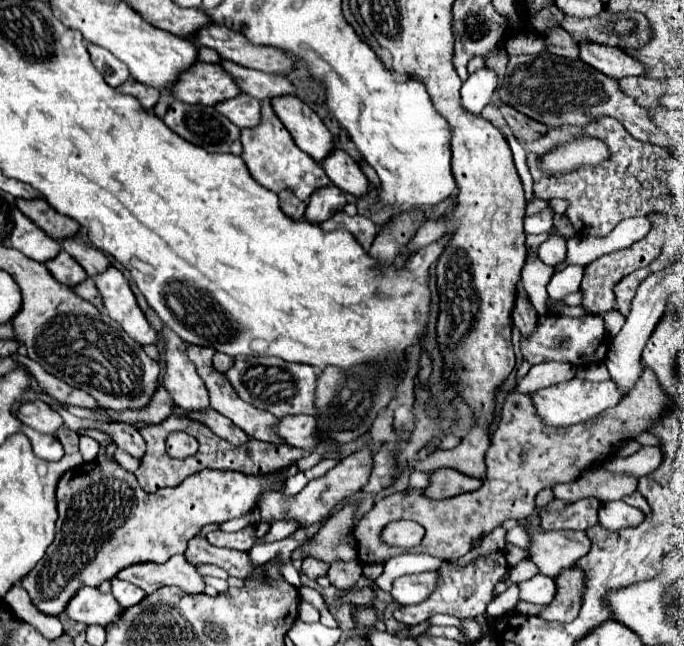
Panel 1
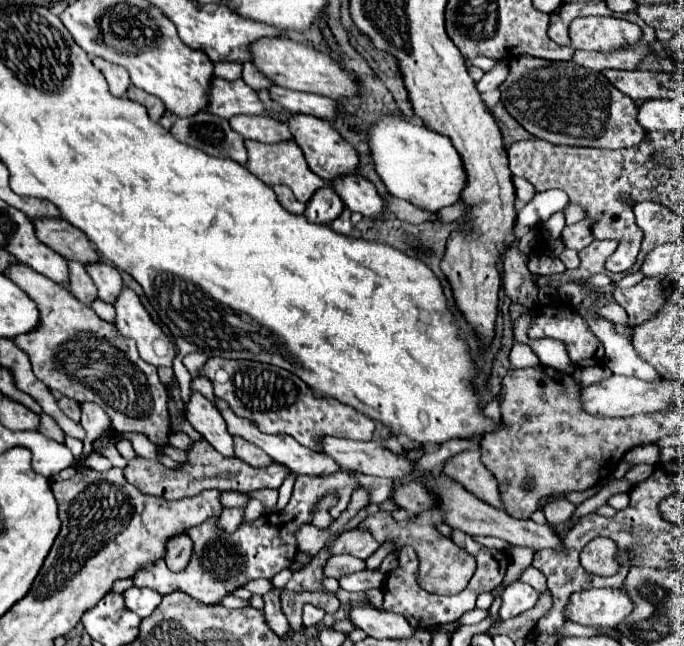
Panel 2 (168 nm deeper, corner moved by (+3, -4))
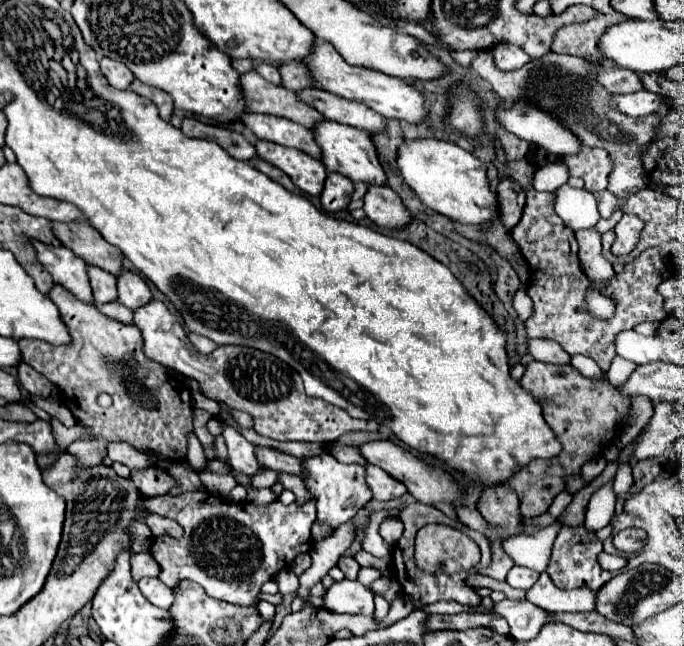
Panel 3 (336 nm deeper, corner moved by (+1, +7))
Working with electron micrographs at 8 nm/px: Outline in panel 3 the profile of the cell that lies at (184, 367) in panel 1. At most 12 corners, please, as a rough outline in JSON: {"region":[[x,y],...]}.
{"region":[[222,426],[228,464],[248,476],[262,468],[254,446],[234,426]]}

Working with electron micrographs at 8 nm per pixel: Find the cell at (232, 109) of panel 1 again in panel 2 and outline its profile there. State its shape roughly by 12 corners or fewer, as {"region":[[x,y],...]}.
{"region":[[236,115],[230,127],[260,143],[292,141],[286,123]]}

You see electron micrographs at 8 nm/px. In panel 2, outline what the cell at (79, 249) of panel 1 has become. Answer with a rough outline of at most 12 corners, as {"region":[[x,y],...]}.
{"region":[[108,263],[86,269],[106,303],[118,299],[124,287],[118,269]]}

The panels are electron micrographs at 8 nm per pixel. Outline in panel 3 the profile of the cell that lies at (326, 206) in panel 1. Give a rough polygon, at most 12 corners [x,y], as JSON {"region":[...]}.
{"region":[[328,174],[320,194],[326,212],[348,206],[354,184],[342,174]]}

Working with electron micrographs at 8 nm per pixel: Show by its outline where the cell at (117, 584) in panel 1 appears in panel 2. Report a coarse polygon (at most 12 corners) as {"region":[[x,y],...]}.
{"region":[[132,587],[124,591],[126,607],[150,617],[162,595]]}

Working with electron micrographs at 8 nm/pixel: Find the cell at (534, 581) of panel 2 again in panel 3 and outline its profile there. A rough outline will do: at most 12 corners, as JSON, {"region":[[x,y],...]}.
{"region":[[542,572],[528,602],[550,612],[592,612],[596,590],[560,590]]}

